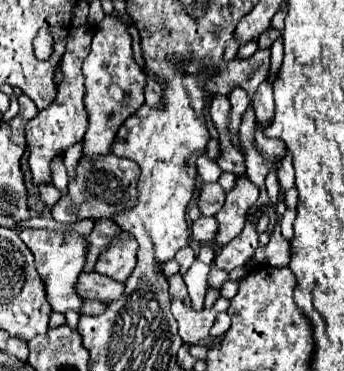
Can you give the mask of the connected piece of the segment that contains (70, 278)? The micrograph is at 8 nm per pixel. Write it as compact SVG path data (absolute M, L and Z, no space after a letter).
M26 228L20 232L20 238L30 248L30 252L36 258L36 268L40 278L46 284L48 302L54 312L66 312L66 310L80 310L80 296L74 290L74 284L78 280L78 274L84 268L86 262L86 250L88 240L82 234L76 232L64 232L64 230L48 230L48 228Z

